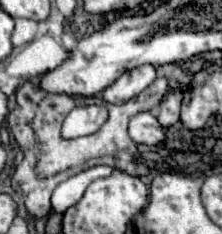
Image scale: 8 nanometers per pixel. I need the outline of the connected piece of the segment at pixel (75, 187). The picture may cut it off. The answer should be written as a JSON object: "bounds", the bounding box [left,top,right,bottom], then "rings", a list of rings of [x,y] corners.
{"bounds":[52,166,114,214],"rings":[[[94,166],[94,168],[82,170],[80,174],[64,180],[62,184],[56,186],[56,190],[52,194],[52,212],[64,214],[70,206],[74,206],[84,196],[90,182],[94,182],[98,178],[108,178],[112,172],[114,172],[114,168],[110,168],[110,166]]]}

